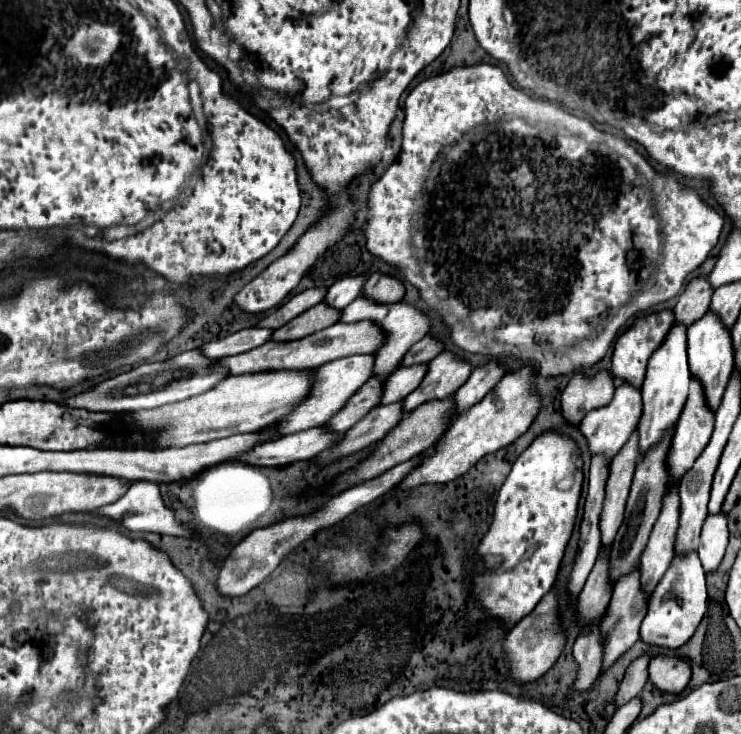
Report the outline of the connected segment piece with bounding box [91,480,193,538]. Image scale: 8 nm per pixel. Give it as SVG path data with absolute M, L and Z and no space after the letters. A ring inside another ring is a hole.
M137 482L133 484L127 494L123 498L119 498L117 502L113 504L105 504L103 508L97 508L91 512L93 516L99 516L99 518L109 518L121 526L125 526L127 530L131 532L157 532L157 534L171 534L171 536L183 536L183 538L191 538L193 532L183 528L177 520L175 520L175 514L173 510L169 510L163 500L161 500L161 494L159 494L159 486L157 484L151 484L151 482Z

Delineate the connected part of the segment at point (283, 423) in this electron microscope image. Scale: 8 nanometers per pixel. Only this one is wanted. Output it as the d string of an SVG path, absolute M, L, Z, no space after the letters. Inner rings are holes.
M347 356L347 358L339 358L333 362L327 362L319 368L313 370L313 378L315 384L311 388L311 396L307 400L303 400L303 404L299 404L299 408L295 408L295 412L291 412L291 416L283 416L283 420L275 420L275 424L267 424L267 428L261 428L263 432L277 432L277 440L295 432L303 432L307 428L315 428L321 426L323 422L327 422L337 410L341 410L345 406L345 402L349 400L349 396L353 396L353 392L357 392L371 376L371 368L373 368L373 356Z

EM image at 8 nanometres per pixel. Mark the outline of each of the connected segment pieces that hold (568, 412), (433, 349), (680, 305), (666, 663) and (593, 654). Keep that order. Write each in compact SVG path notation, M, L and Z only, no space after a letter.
M599 372L591 380L587 380L583 374L575 374L561 394L563 418L577 426L587 412L607 406L613 398L613 390L615 382L607 372Z
M425 336L423 340L419 340L407 354L405 360L401 362L401 366L415 366L415 364L427 364L429 360L433 360L439 352L441 352L441 344L437 340L433 340L431 336Z
M707 278L691 280L691 284L679 296L677 306L673 308L675 322L689 328L695 320L699 320L699 316L703 316L709 310L711 296L713 296L713 290L707 284Z
M657 656L649 662L649 682L669 694L679 694L691 678L691 666L687 660L673 656Z
M599 622L587 630L587 634L581 634L573 644L573 658L577 662L577 676L573 682L573 690L585 692L589 690L595 680L599 678L601 660L603 660L603 644L599 634Z

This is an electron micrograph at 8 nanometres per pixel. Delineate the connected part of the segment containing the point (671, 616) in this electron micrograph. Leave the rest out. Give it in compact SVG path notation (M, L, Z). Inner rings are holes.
M691 552L687 556L675 556L663 580L655 588L655 594L651 596L647 616L643 618L643 624L641 624L641 640L651 646L677 650L693 636L705 612L707 612L705 572L699 564L697 552Z

